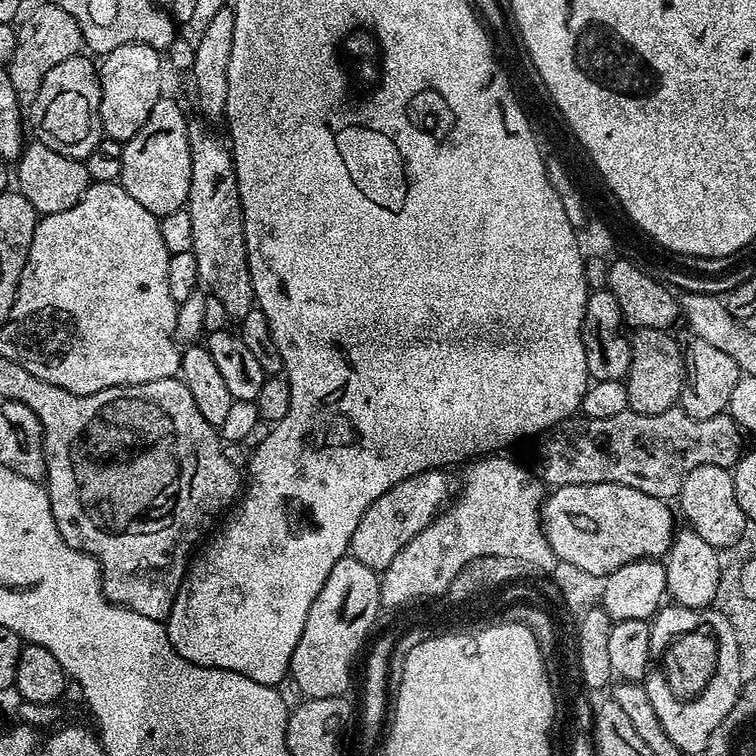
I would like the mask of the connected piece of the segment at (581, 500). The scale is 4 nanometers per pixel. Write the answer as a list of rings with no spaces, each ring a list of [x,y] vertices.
[[[575,484],[553,487],[547,493],[542,523],[557,561],[605,577],[635,560],[667,557],[678,528],[668,507],[665,501],[630,486]]]

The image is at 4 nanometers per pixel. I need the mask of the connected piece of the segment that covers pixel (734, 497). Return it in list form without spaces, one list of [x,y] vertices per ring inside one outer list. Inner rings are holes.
[[[698,466],[698,470],[690,470],[680,487],[678,503],[680,512],[684,515],[683,523],[695,530],[702,542],[710,542],[710,546],[717,550],[734,547],[743,538],[744,531],[749,531],[748,519],[742,514],[742,506],[738,506],[738,494],[734,494],[734,478],[731,471],[722,466]]]

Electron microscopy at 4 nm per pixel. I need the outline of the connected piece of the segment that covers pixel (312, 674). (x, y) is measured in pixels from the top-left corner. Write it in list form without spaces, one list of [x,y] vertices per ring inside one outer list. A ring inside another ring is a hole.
[[[352,555],[342,557],[334,562],[334,570],[322,582],[322,590],[318,590],[318,598],[314,598],[314,606],[310,606],[310,614],[306,614],[306,626],[302,630],[302,638],[298,638],[298,646],[294,646],[291,674],[302,686],[305,698],[334,698],[343,696],[352,684],[352,663],[356,655],[365,647],[364,639],[368,631],[376,624],[376,615],[381,615],[380,576],[370,566],[362,566]]]

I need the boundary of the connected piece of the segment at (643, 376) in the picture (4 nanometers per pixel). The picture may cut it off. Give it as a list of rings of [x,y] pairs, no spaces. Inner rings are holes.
[[[637,328],[631,333],[632,357],[626,377],[626,394],[631,411],[638,414],[662,414],[677,407],[686,388],[686,356],[682,344],[668,330]]]

